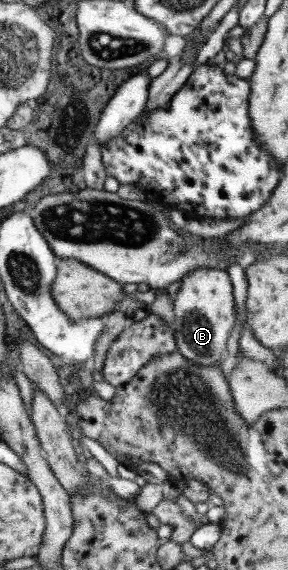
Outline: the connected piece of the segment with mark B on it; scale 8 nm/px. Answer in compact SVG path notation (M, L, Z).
M195 269L195 271L183 275L173 300L172 328L175 330L175 333L173 333L174 343L176 344L175 351L179 352L184 358L204 366L215 364L221 357L221 352L226 350L226 340L233 329L235 316L234 297L234 288L226 270Z

